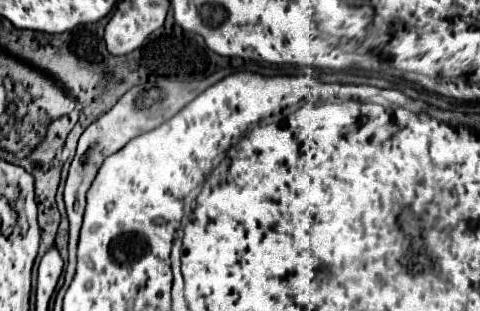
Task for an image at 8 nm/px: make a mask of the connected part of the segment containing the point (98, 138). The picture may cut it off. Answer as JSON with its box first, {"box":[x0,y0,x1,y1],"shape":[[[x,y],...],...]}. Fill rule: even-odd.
{"box":[63,77,215,263],"shape":[[[207,77],[201,81],[189,81],[189,83],[179,83],[179,81],[159,81],[153,85],[135,85],[131,87],[107,113],[103,113],[97,121],[93,121],[81,135],[75,159],[69,167],[69,175],[65,181],[65,191],[63,191],[63,201],[69,217],[69,263],[75,257],[75,247],[79,239],[79,229],[81,229],[81,219],[85,211],[85,193],[89,191],[99,167],[103,165],[107,155],[117,153],[121,147],[125,147],[133,137],[147,133],[167,119],[171,119],[177,111],[181,111],[189,101],[193,101],[201,91],[205,91],[209,85],[215,83],[215,77]]]}

